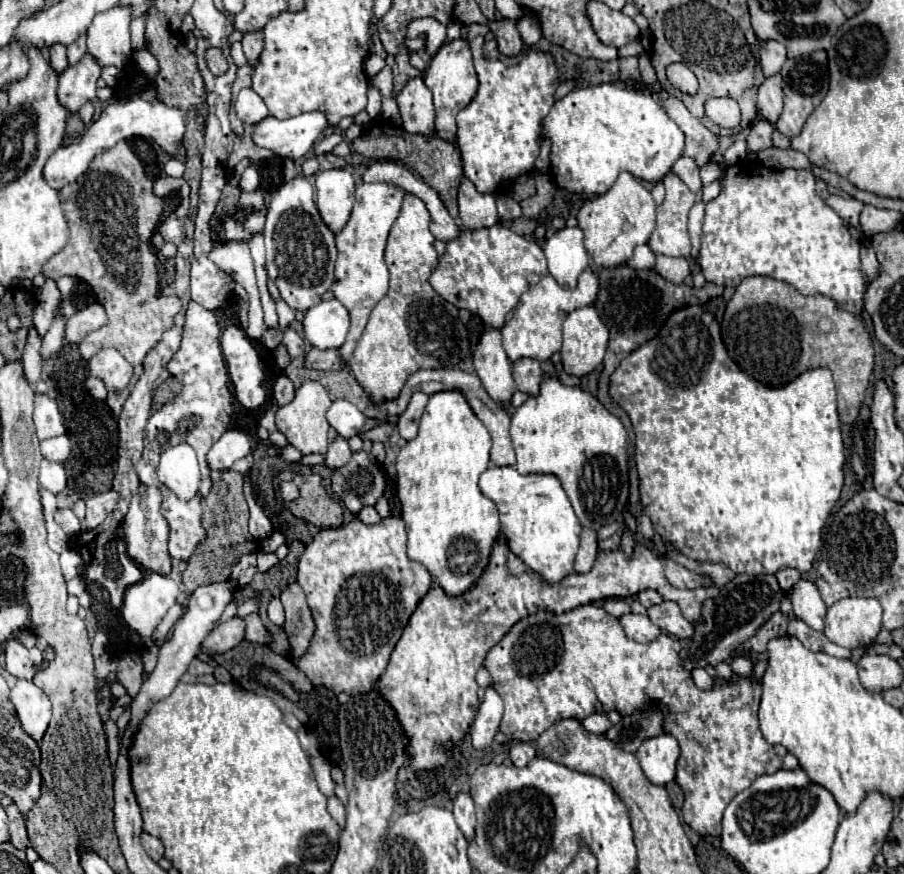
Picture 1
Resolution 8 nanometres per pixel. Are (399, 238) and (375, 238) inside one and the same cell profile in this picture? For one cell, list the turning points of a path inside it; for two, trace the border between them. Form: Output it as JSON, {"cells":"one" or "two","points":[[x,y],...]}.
{"cells":"two","points":[[369,318],[371,310],[388,292],[390,274],[384,261],[385,248],[391,228],[401,213],[403,198],[408,193]]}

